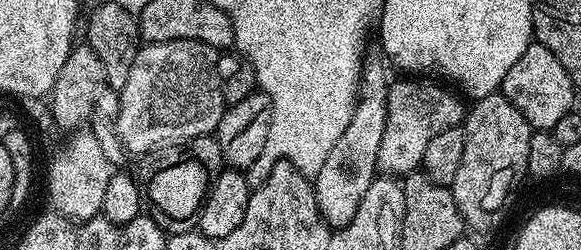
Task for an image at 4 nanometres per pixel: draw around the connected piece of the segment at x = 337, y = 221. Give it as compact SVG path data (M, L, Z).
M367 60L363 64L362 80L358 82L358 102L354 104L352 119L348 119L348 127L344 127L344 135L336 139L332 151L328 151L328 159L324 159L320 171L312 178L316 203L331 230L343 229L345 225L352 223L360 207L360 199L364 199L364 194L368 192L368 187L379 172L378 156L380 139L384 139L388 88L387 66L379 61Z

